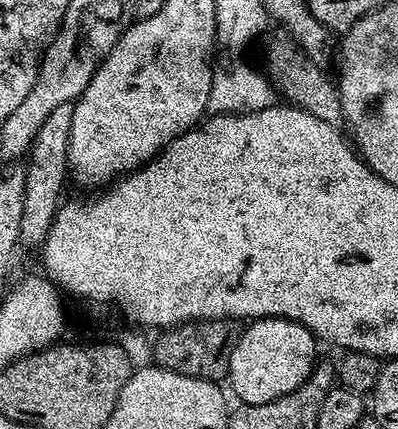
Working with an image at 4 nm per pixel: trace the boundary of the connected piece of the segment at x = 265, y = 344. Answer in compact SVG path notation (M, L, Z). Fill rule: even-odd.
M262 317L249 325L236 342L228 368L227 380L232 381L239 400L246 405L261 405L301 388L318 364L316 334L286 317Z

